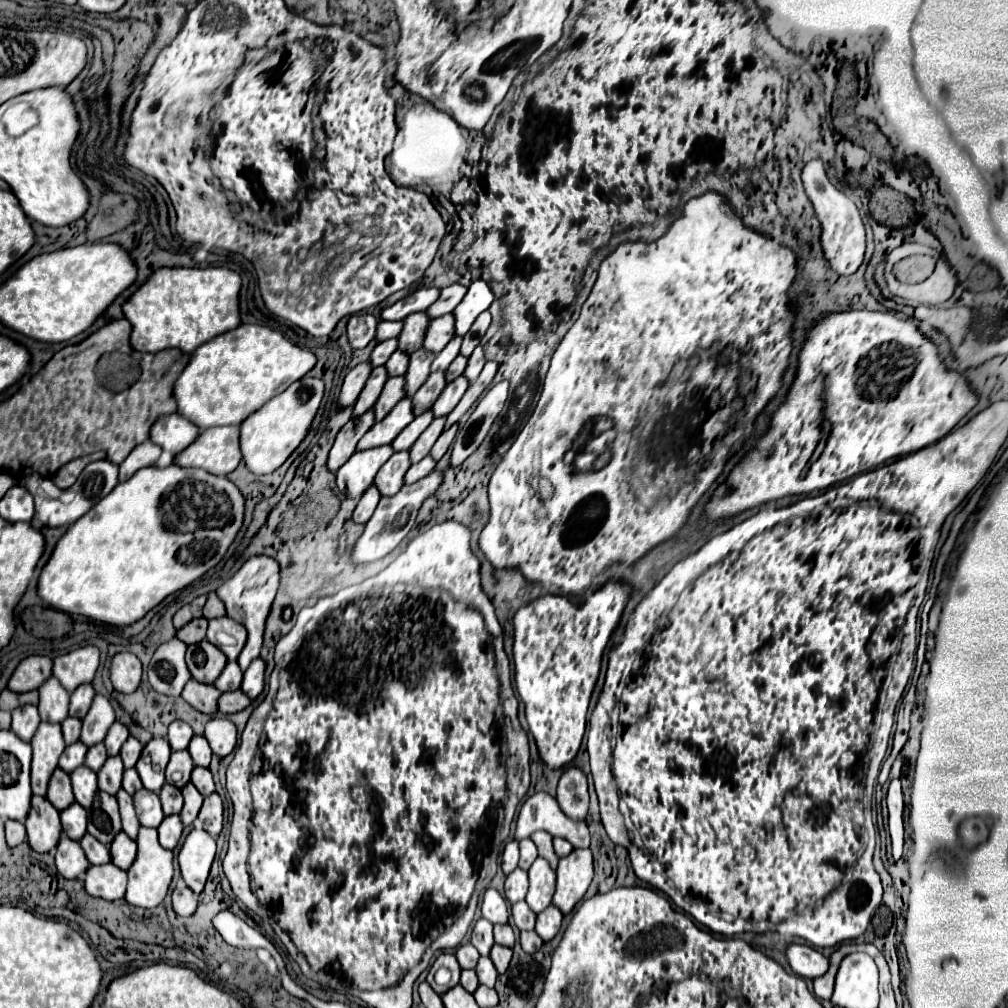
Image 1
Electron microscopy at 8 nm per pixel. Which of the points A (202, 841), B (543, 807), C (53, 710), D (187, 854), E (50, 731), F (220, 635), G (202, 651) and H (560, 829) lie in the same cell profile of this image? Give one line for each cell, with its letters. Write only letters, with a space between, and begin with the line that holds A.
A D
B H
C
E
F
G

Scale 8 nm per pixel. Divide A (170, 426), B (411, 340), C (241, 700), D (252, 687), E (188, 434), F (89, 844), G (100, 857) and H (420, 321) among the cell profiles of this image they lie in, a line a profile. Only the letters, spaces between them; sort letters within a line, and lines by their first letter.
A E
B H
C
D
F G

